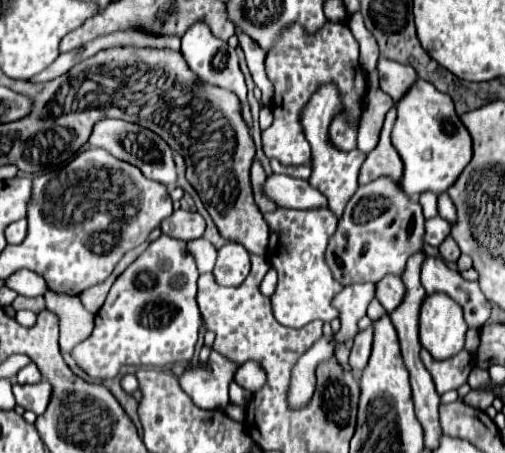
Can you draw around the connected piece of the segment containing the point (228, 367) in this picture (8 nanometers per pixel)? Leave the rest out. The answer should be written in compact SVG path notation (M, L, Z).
M211 352L209 356L213 372L205 372L201 366L187 368L185 374L179 378L181 388L193 398L193 402L203 410L225 410L229 404L229 382L237 372L237 364L221 352Z

